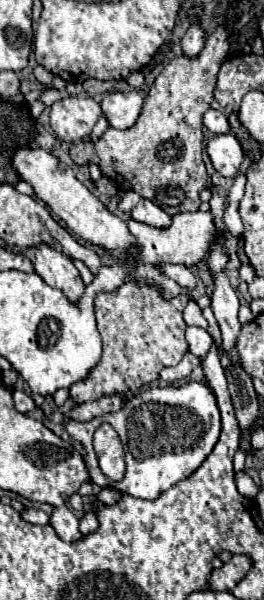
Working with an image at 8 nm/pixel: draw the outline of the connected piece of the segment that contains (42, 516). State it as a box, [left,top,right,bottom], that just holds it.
[19,506,49,526]

